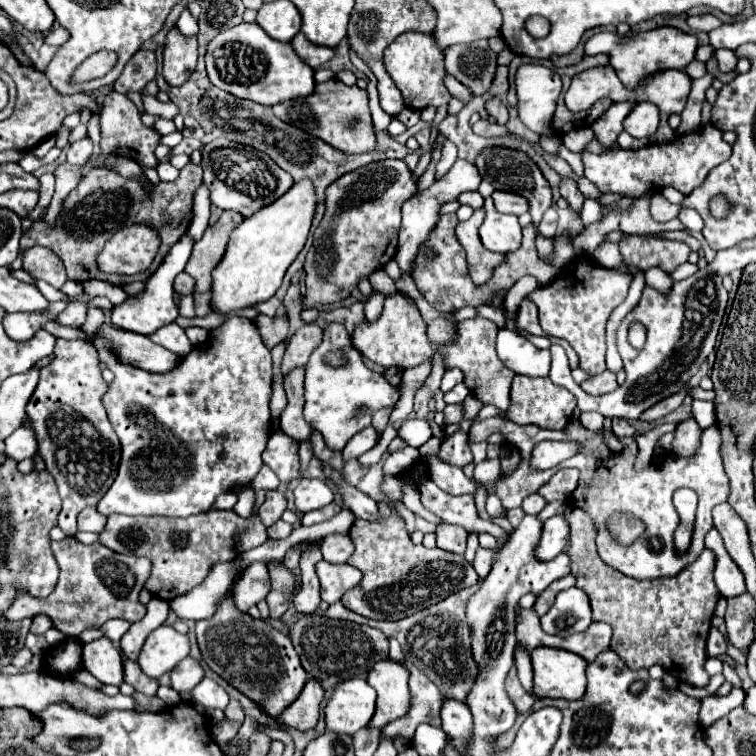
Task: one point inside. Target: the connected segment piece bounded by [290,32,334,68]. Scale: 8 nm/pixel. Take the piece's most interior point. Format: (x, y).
(313, 55)

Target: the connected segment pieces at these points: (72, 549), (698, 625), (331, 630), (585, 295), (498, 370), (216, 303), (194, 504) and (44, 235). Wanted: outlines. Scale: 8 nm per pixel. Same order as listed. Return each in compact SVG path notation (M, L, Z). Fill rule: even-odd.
M64 538L60 542L52 540L50 546L52 546L52 554L60 566L60 578L58 578L56 588L46 598L36 598L28 592L16 594L12 606L4 612L4 618L22 620L22 618L34 618L36 614L46 614L46 616L50 616L52 624L68 636L68 634L80 634L82 630L86 630L90 626L102 626L110 618L124 618L128 622L138 622L146 614L146 606L140 602L138 596L150 576L150 560L148 558L118 554L118 552L102 546L100 542L86 546L86 544L78 542L76 538Z
M566 508L564 516L570 526L568 556L572 560L576 586L590 598L592 620L612 626L614 636L610 650L616 652L630 670L660 664L676 680L704 688L710 678L704 672L704 662L708 658L706 636L718 602L718 588L714 584L714 552L704 548L694 564L686 566L672 578L636 580L610 570L610 566L598 558L594 526L582 510Z
M318 614L300 618L290 630L290 638L304 670L320 680L326 690L348 678L364 678L376 662L388 658L388 638L380 630L358 626L354 622L330 620Z
M576 258L572 264L562 268L552 284L546 284L544 288L532 292L528 298L538 306L540 326L544 334L568 340L580 356L580 368L594 376L606 370L606 322L614 308L624 302L630 282L630 274L604 268L600 264L594 264L590 258Z
M436 318L428 324L428 340L438 346L438 352L444 356L444 368L460 368L464 374L464 384L468 390L482 402L492 404L498 410L506 410L510 404L510 384L514 372L502 366L500 358L496 356L494 338L498 326L486 318L472 318L464 322L452 322L448 318Z
M302 180L276 202L264 206L264 210L258 210L258 214L244 218L244 222L230 234L224 258L212 270L210 310L216 314L230 314L272 298L280 288L288 266L304 248L314 212L316 196L312 182Z
M230 316L210 332L204 344L194 346L194 350L168 374L152 374L124 364L102 336L94 336L92 344L106 368L114 372L114 380L102 396L102 404L122 444L118 476L106 496L98 502L100 514L192 516L208 512L220 494L232 492L236 486L246 486L254 480L262 468L260 454L270 438L272 398L270 350L264 346L254 320Z
M188 164L180 170L180 178L176 182L160 182L154 186L154 194L148 196L144 192L142 200L142 186L134 180L122 178L114 170L106 168L92 168L84 174L80 184L64 198L62 210L56 218L56 224L50 226L48 222L40 220L36 222L26 234L20 238L20 250L26 252L32 246L46 246L50 248L66 266L68 278L74 282L86 282L86 280L104 280L114 286L124 286L132 282L132 278L120 278L120 276L106 276L96 268L96 254L102 250L104 242L112 236L112 232L118 232L120 226L138 224L138 222L150 222L162 236L162 246L156 258L156 266L160 264L162 256L168 252L168 246L176 244L190 226L192 220L192 204L194 204L194 192L202 184L202 168Z

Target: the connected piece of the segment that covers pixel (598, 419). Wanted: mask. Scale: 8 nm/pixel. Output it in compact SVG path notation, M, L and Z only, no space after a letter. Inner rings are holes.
M583 412L579 420L589 430L596 431L603 428L604 417L597 412Z

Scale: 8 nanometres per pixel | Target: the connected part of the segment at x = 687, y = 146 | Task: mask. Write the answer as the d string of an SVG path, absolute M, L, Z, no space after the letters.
M708 124L692 134L684 134L672 140L670 144L648 144L640 150L624 150L620 146L614 146L604 154L584 152L582 162L586 178L596 184L600 192L618 192L634 198L648 190L658 190L664 186L672 186L682 194L690 194L708 176L708 172L720 162L728 160L730 154L732 146L724 142L722 132Z

